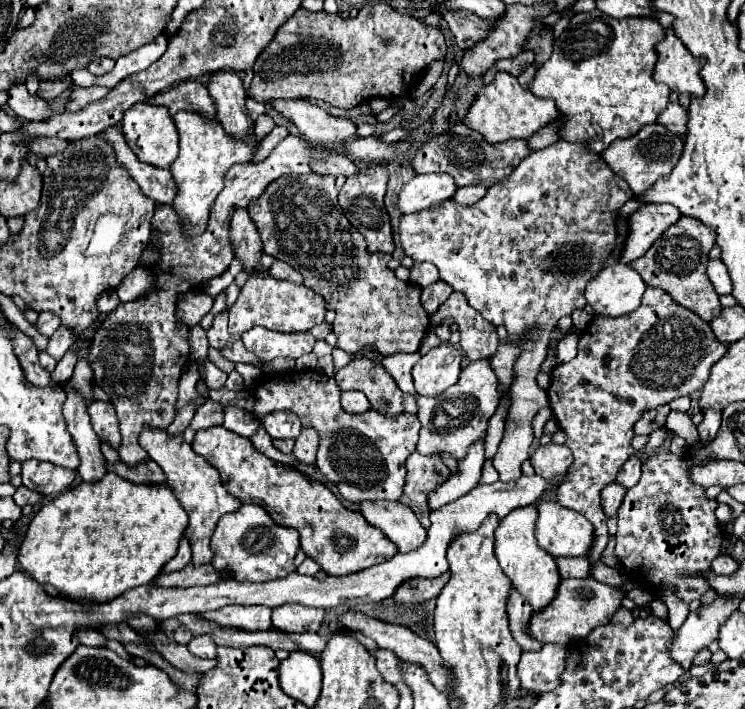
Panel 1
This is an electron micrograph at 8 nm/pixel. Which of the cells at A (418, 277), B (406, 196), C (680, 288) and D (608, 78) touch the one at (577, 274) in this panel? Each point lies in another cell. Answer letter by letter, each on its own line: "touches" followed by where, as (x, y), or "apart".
A: touches (433, 265)
B: touches (428, 207)
C: apart
D: touches (580, 144)

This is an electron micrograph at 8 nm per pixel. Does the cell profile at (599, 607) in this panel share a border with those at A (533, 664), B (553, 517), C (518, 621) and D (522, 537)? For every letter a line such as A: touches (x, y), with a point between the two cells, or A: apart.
A: touches (555, 643)
B: apart
C: touches (528, 633)
D: touches (552, 597)

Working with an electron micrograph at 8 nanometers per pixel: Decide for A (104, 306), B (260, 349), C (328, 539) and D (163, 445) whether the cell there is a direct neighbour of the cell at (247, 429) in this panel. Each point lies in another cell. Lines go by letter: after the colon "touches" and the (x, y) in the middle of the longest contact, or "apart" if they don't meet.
A: apart
B: apart
C: touches (235, 432)
D: apart

